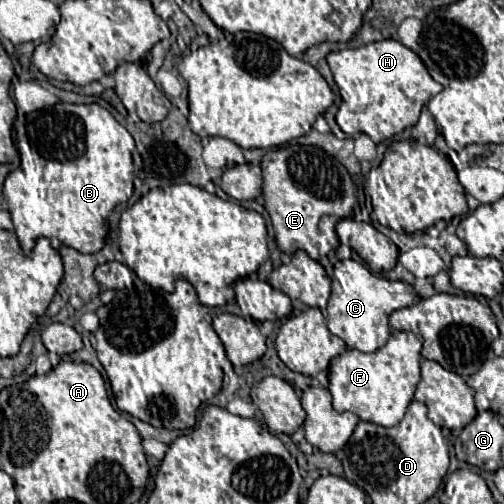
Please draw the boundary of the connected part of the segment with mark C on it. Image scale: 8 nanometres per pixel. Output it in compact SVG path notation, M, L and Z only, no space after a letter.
M340 260L334 266L332 296L328 300L328 330L342 338L348 348L360 352L376 352L390 338L388 316L398 310L412 306L416 292L408 282L394 282L372 274L364 264L354 260Z

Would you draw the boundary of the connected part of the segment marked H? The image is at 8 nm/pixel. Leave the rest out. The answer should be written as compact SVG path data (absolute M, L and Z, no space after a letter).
M392 38L360 48L330 52L326 60L342 96L336 114L338 126L348 136L358 132L368 134L374 144L414 126L420 118L422 106L442 90L442 86L428 74L422 60L410 48Z

